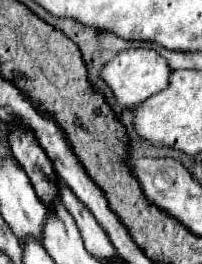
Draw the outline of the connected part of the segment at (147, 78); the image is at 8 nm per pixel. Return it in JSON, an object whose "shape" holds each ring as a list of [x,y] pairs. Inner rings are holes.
{"shape":[[[147,47],[127,49],[127,51],[117,53],[101,71],[103,81],[111,87],[117,103],[123,107],[137,107],[151,95],[167,89],[169,75],[171,75],[171,67],[169,67],[167,59],[163,55],[159,55],[155,49],[147,49]]]}

